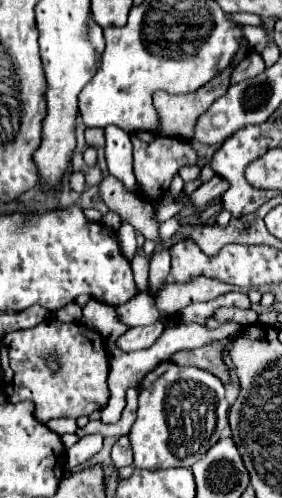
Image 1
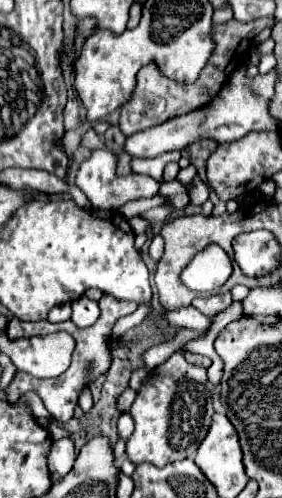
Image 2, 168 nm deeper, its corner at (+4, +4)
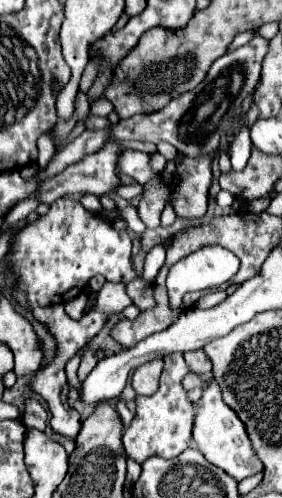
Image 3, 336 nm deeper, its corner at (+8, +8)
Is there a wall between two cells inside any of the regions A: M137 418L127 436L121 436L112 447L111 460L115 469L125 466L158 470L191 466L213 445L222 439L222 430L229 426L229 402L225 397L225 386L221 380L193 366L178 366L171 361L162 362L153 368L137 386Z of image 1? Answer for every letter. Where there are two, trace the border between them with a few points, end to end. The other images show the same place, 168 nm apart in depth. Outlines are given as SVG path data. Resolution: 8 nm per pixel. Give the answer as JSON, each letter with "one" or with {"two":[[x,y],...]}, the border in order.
{"A":{"two":[[127,436],[131,447],[133,465]]}}

